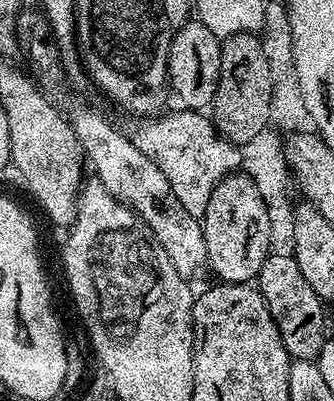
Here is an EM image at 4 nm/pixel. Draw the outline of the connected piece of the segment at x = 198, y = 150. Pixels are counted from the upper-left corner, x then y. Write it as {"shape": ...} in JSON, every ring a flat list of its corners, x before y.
{"shape":[[184,108,170,109,156,116,145,116,134,130,131,137,135,148,167,176,167,184,171,184,171,192,179,196,179,204,191,212,195,219,204,219,207,204,211,200,211,192,227,177,241,170,241,152,234,143,217,131,212,117,200,110]]}

